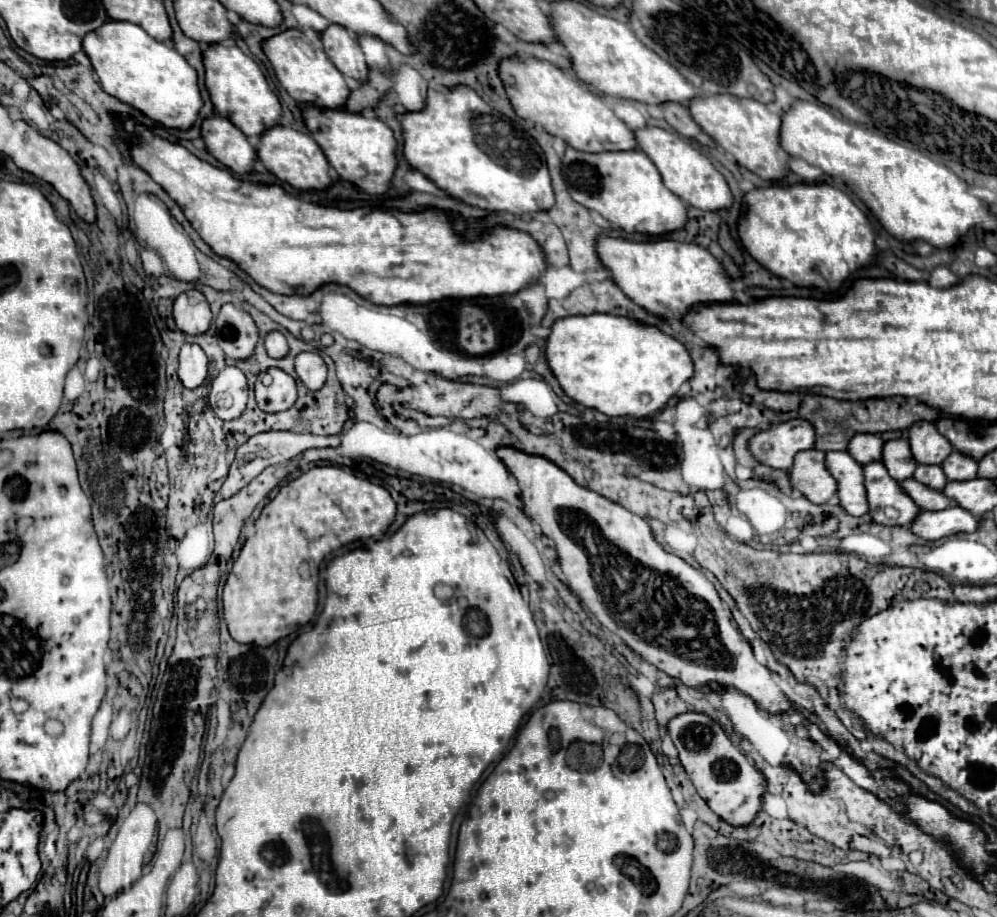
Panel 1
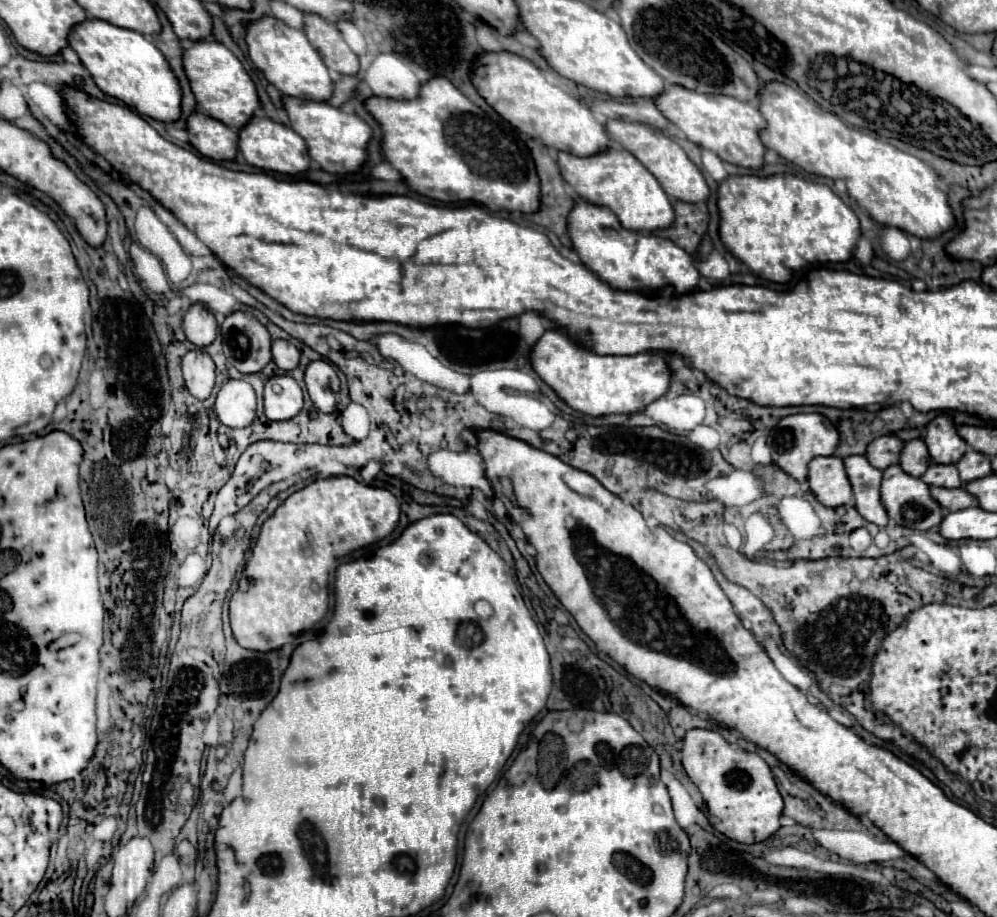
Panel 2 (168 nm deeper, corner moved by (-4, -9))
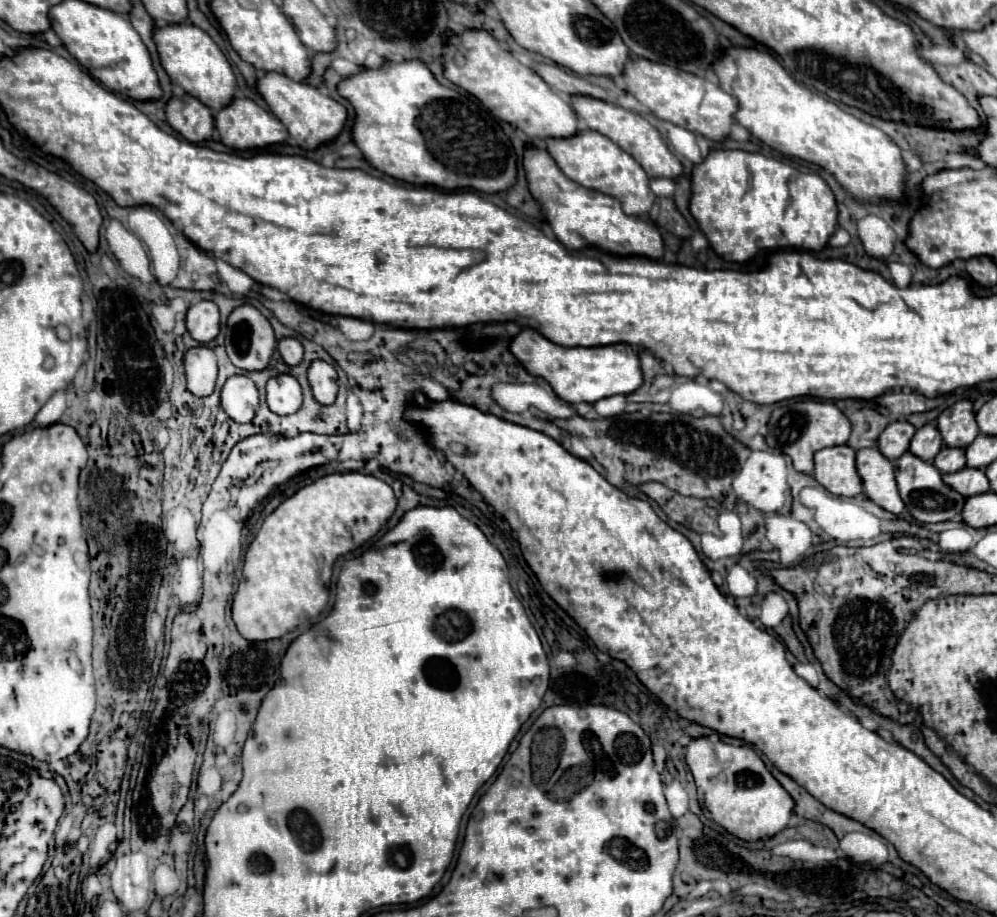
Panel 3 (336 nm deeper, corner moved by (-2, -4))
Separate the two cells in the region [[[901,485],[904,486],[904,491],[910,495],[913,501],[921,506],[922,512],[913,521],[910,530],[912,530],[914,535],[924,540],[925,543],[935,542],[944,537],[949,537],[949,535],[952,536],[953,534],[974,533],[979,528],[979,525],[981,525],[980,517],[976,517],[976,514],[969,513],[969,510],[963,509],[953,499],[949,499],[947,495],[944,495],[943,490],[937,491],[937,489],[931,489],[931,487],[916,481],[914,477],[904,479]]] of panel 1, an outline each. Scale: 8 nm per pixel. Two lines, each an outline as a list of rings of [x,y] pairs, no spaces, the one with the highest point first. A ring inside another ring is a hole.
[[[914,477],[904,479],[901,485],[904,486],[904,491],[910,495],[913,501],[921,506],[922,510],[939,511],[955,504],[953,499],[944,495],[943,490],[931,489],[931,487],[916,481]]]
[[[955,503],[954,506],[939,511],[922,510],[920,516],[913,521],[910,530],[927,543],[953,534],[974,533],[979,525],[980,517]]]

